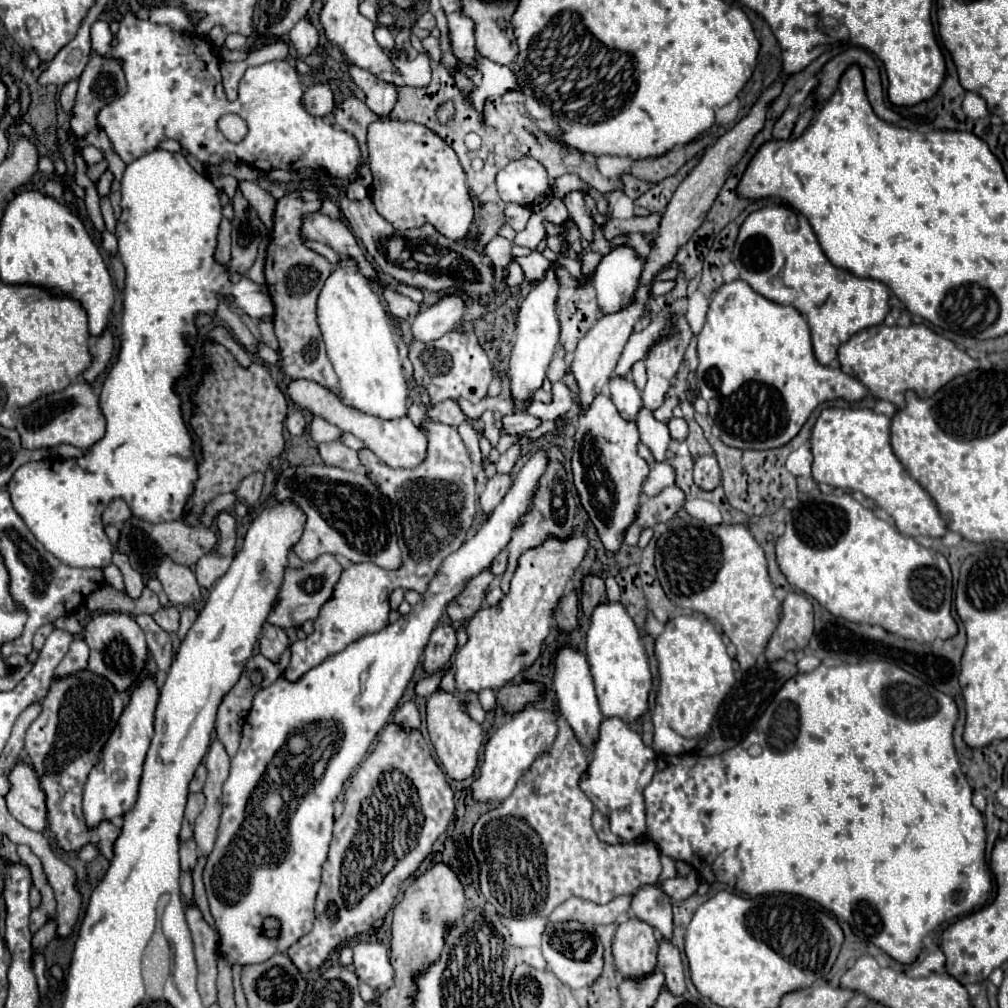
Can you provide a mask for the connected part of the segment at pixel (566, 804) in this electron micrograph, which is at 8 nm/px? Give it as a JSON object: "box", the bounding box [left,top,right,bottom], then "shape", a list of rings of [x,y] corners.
{"box":[470,679,662,917],"shape":[[[512,679],[496,691],[500,707],[506,715],[516,715],[528,707],[548,709],[556,715],[558,735],[554,743],[540,755],[534,765],[520,777],[514,793],[502,801],[496,809],[484,813],[472,827],[470,847],[480,867],[480,889],[488,903],[494,905],[504,917],[538,917],[550,915],[568,897],[580,897],[598,905],[612,901],[618,895],[632,895],[640,885],[658,885],[658,875],[662,871],[658,849],[652,841],[630,841],[608,845],[598,839],[592,829],[592,801],[580,791],[578,781],[582,771],[588,767],[588,753],[576,739],[572,727],[560,715],[560,709],[544,683],[528,679]]]}

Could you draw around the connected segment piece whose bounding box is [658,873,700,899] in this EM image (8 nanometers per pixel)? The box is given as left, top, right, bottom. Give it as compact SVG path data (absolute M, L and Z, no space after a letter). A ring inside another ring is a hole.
M692 873L692 877L688 879L678 877L678 881L664 881L664 885L658 885L658 887L662 887L664 893L668 893L672 899L688 899L690 895L694 895L698 885L700 885L698 875Z

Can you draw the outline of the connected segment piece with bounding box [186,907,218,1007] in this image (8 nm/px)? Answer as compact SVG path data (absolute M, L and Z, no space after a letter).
M198 907L186 909L186 921L194 939L194 953L198 963L198 993L208 1007L216 1001L216 931L204 921Z

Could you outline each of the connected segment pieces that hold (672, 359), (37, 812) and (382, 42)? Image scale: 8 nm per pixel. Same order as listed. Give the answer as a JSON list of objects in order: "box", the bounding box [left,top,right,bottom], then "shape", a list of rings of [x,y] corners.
[{"box":[642,315,694,411],"shape":[[[674,315],[674,327],[676,327],[676,333],[656,341],[650,347],[646,357],[648,383],[642,391],[642,401],[644,401],[644,407],[648,407],[650,411],[658,409],[664,403],[664,395],[668,393],[670,379],[676,375],[682,363],[684,351],[694,335],[684,315]]]},{"box":[6,757,48,831],"shape":[[[22,757],[16,759],[10,775],[10,791],[6,795],[6,805],[10,815],[32,831],[42,831],[48,825],[44,791],[30,765]]]},{"box":[374,25,394,53],"shape":[[[376,25],[376,29],[374,29],[374,37],[376,37],[376,41],[378,41],[380,47],[384,47],[386,51],[392,53],[392,49],[394,49],[394,33],[392,33],[388,27],[384,27],[384,25]]]}]

